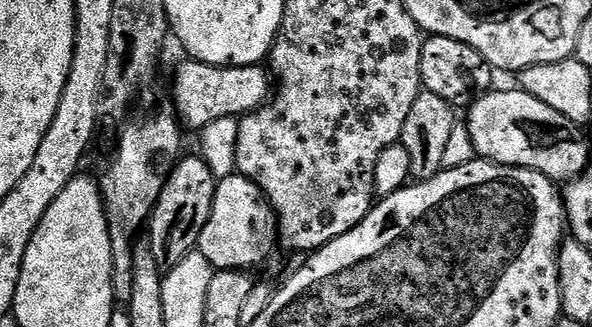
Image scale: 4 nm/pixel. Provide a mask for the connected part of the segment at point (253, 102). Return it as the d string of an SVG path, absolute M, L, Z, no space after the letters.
M186 59L175 68L174 97L188 101L188 121L196 131L226 117L243 117L264 106L272 93L271 74L259 64L244 67L216 67Z

